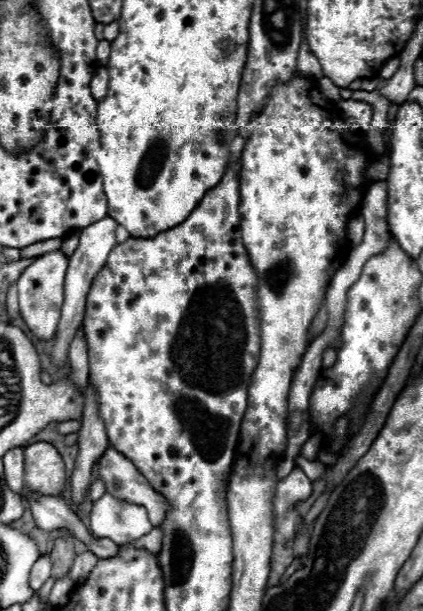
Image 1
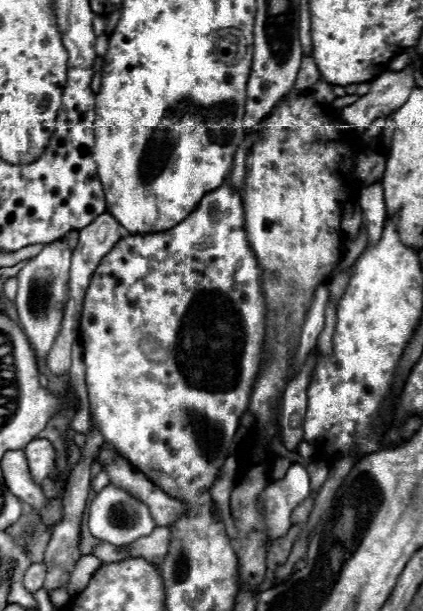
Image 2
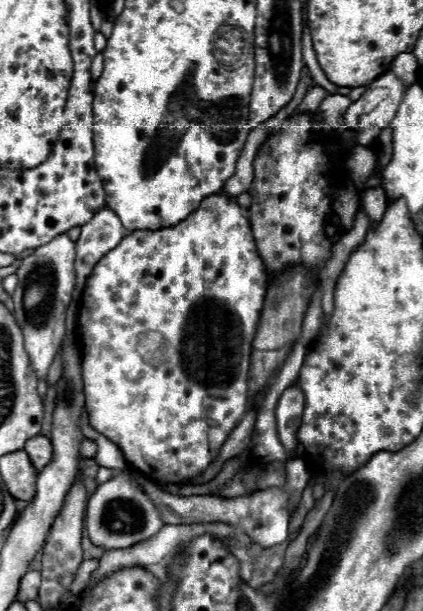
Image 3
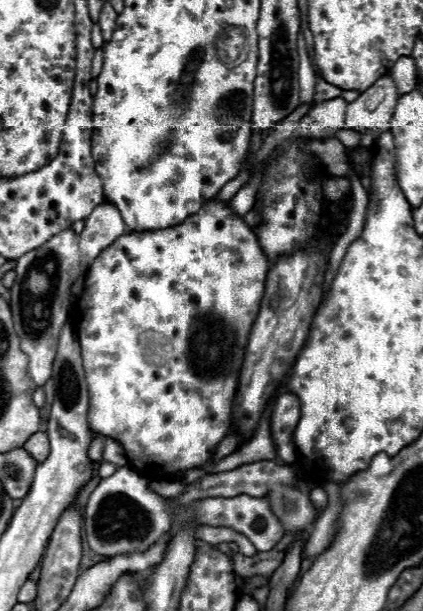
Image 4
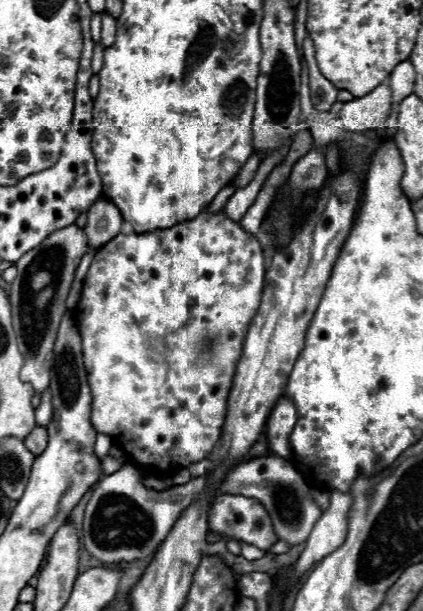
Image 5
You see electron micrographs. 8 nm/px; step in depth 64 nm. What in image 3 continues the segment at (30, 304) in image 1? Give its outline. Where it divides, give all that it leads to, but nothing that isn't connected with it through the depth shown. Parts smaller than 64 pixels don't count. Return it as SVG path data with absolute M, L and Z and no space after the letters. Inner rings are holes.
M60 234L52 242L36 248L34 254L26 256L22 260L22 266L16 272L20 282L12 296L14 318L24 334L24 346L30 354L30 360L32 360L32 366L34 366L38 378L46 378L50 362L52 362L52 358L60 346L60 340L64 336L64 330L66 330L64 328L66 308L70 304L70 296L72 296L72 288L74 288L74 258L76 258L76 244L66 234ZM32 282L40 282L36 288L42 292L44 300L40 304L36 304L34 308L26 310L24 296Z

